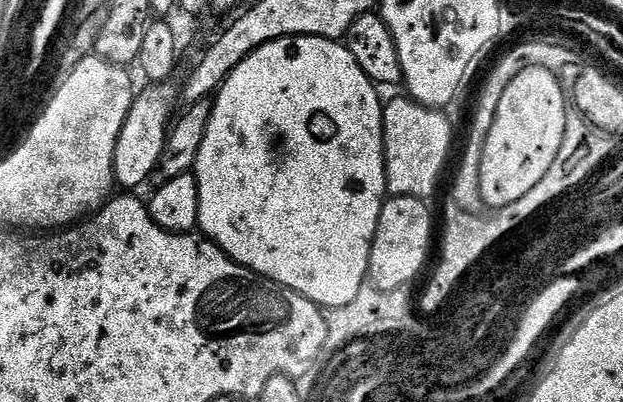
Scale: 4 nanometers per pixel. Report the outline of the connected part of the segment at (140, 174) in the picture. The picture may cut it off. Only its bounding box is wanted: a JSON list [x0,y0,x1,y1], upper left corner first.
[114,83,180,191]

